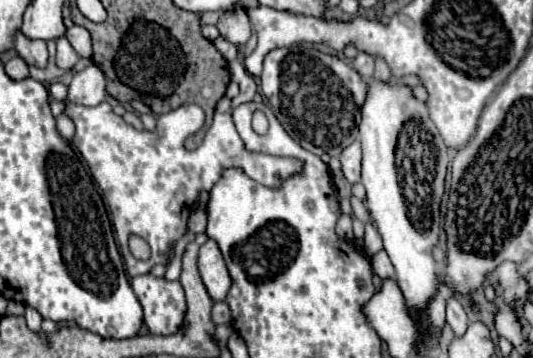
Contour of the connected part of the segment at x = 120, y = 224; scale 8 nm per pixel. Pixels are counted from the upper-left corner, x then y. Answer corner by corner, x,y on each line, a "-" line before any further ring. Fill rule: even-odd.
102,102
94,108
70,104
66,108
66,114
76,124
72,146
90,166
90,174
94,176
110,212
120,254
130,276
146,274
152,270
152,266
168,260
170,244
178,242
186,232
186,222
190,212
194,210
198,192
210,190
224,168
240,166
250,178
268,188
280,188
290,176
302,172
300,160
248,152
234,128
230,112
216,112
204,142
192,152
186,150
186,156
182,156
184,140
198,132
204,120
204,112
196,104
186,104
168,114
162,114
154,132
138,132
136,128
128,126
122,116
112,112
112,106
108,102
-
182,160
186,160
186,164
182,164
-
130,234
138,234
150,244
152,254
148,260
136,260
132,256
132,252
128,250

